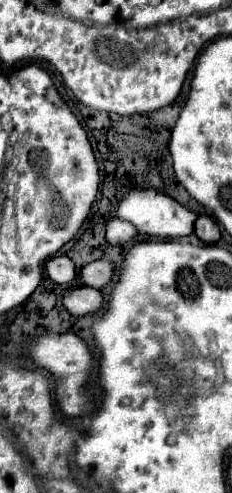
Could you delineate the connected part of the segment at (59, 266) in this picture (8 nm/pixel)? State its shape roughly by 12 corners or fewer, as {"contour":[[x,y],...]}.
{"contour":[[53,257],[45,271],[59,285],[77,275],[69,257]]}

